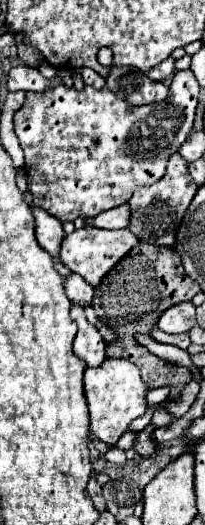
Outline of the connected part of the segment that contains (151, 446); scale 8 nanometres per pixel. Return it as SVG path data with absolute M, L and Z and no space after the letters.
M149 423L143 431L137 433L137 439L135 439L133 449L135 449L141 457L153 457L153 455L157 453L157 443L153 443L153 439L151 439L151 435L153 435L155 429L157 429L157 427L155 427L153 423Z

